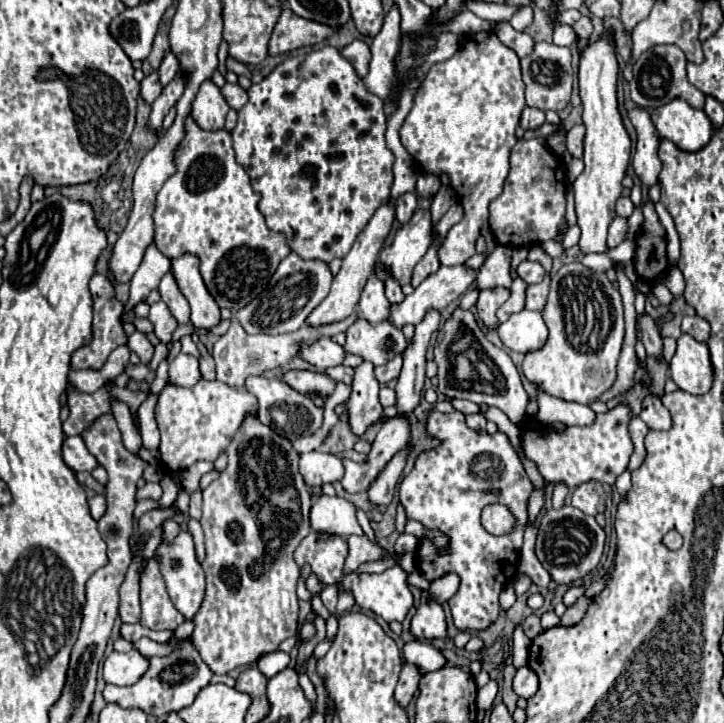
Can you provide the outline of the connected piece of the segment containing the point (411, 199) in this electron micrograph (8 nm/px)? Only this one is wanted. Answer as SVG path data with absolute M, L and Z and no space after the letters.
M402 194L396 200L396 218L400 224L408 224L416 210L416 194Z

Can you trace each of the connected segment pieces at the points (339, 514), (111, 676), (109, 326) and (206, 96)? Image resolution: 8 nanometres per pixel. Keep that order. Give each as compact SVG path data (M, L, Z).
M320 496L310 508L310 526L314 532L328 532L348 538L350 534L363 534L356 520L356 506L340 496Z
M130 650L126 654L112 652L104 660L104 680L106 684L116 686L128 686L140 680L140 676L148 670L148 658L144 658L140 652Z
M94 274L90 280L90 292L94 298L94 322L92 322L92 342L72 354L72 370L98 370L104 366L106 358L112 350L126 344L126 332L120 326L120 314L124 310L124 304L116 298L114 282L106 274Z
M204 80L204 84L200 84L198 94L192 102L192 116L196 124L202 130L220 130L224 128L228 110L230 106L224 100L222 90L212 80Z

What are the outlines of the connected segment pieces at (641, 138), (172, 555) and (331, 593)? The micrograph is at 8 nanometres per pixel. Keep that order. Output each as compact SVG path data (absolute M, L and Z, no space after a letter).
M634 108L628 112L632 126L636 128L638 142L636 142L636 152L632 158L632 166L640 182L648 188L652 188L658 180L658 172L662 168L662 162L658 158L658 144L660 138L656 136L656 128L652 124L650 114L644 108Z
M180 532L172 544L168 546L160 546L156 550L156 554L160 556L160 570L162 576L166 580L166 588L170 594L170 600L174 602L174 606L188 618L192 620L192 616L196 616L196 612L200 610L200 604L204 600L204 584L206 584L206 576L202 566L196 562L196 554L194 554L194 542L192 542L192 534L190 532Z
M330 586L330 588L324 588L320 592L320 598L324 602L324 606L334 614L334 606L336 606L336 600L338 600L338 592L336 592L336 586Z

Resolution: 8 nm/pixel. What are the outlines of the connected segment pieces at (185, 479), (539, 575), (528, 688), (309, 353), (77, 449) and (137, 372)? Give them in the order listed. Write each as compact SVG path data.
M198 461L184 470L181 476L181 483L189 495L199 486L200 479L204 474L214 469L214 463L210 461Z
M528 528L524 532L524 546L520 552L520 560L518 560L518 570L528 574L532 578L532 582L540 588L546 588L550 582L550 576L546 572L546 568L540 564L540 560L536 558L534 552L534 542L536 542L536 528Z
M528 666L518 668L518 672L516 672L516 676L514 676L512 688L514 688L516 696L530 698L530 696L534 696L536 690L538 690L538 678L536 678L536 674L534 674Z
M320 336L314 342L300 342L300 358L310 362L312 366L318 368L318 372L322 372L324 368L330 366L338 366L344 360L344 350L340 344L334 344L330 338Z
M68 436L62 446L62 456L64 456L64 462L74 472L80 472L80 470L92 472L98 466L98 460L88 452L82 436Z
M129 362L126 364L124 372L126 372L131 378L134 378L138 383L146 381L151 384L155 378L155 372L151 371L148 366L144 364L132 365Z

